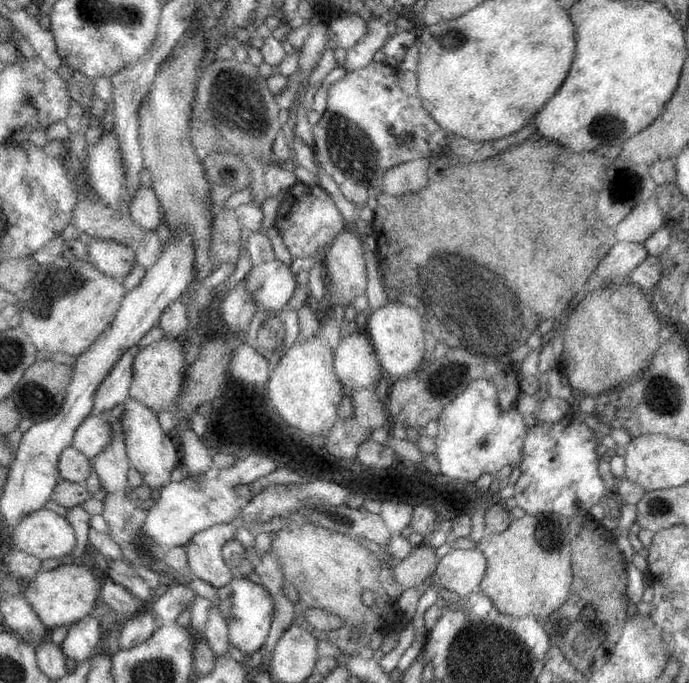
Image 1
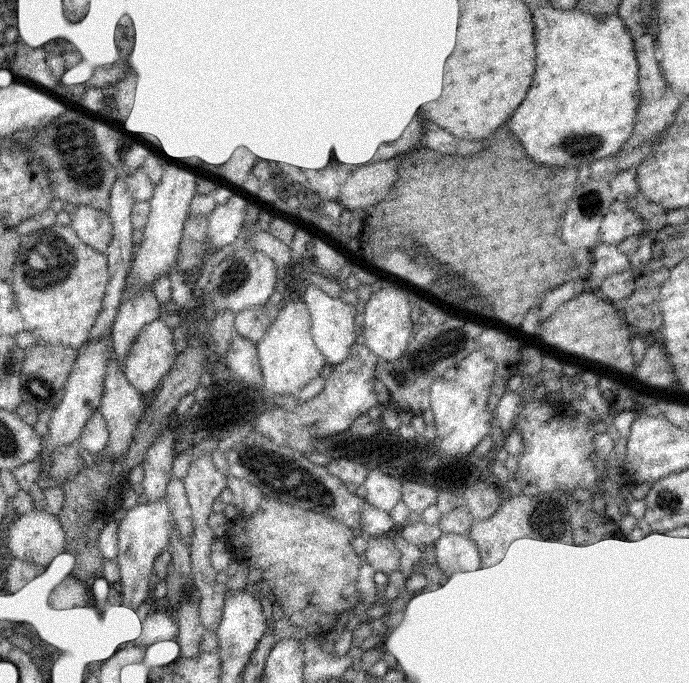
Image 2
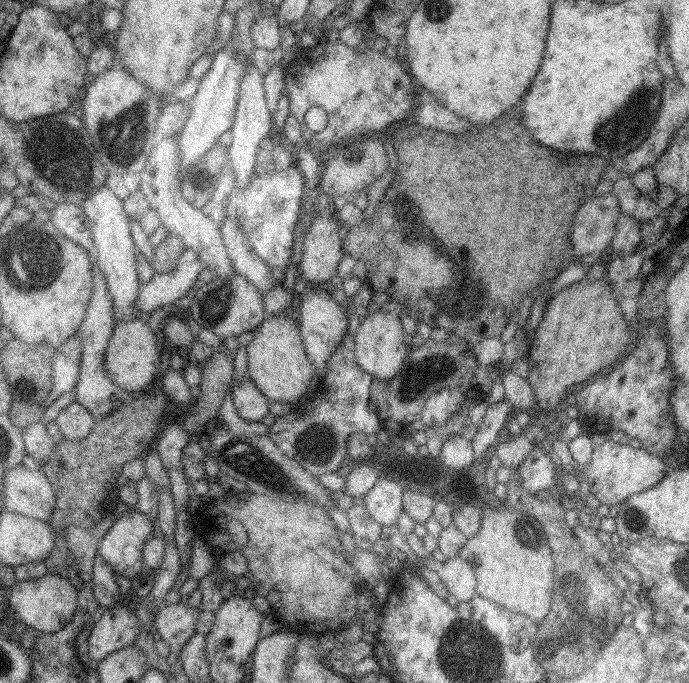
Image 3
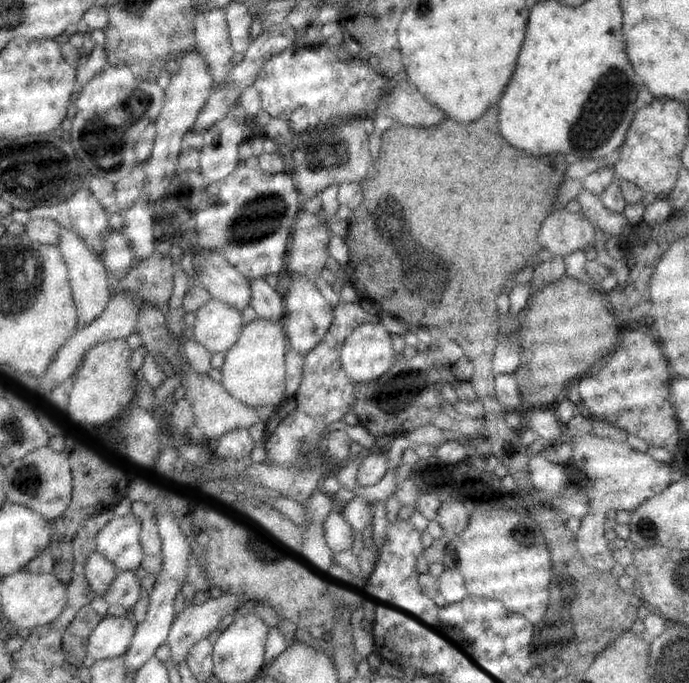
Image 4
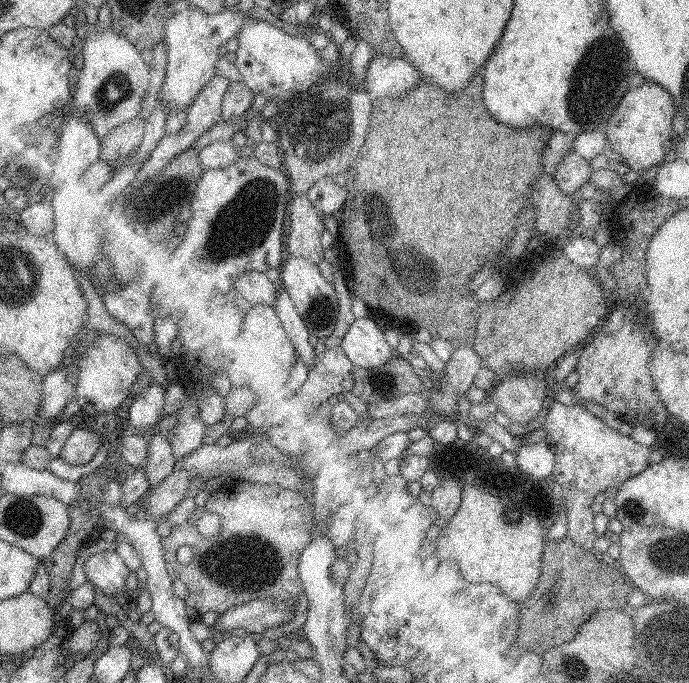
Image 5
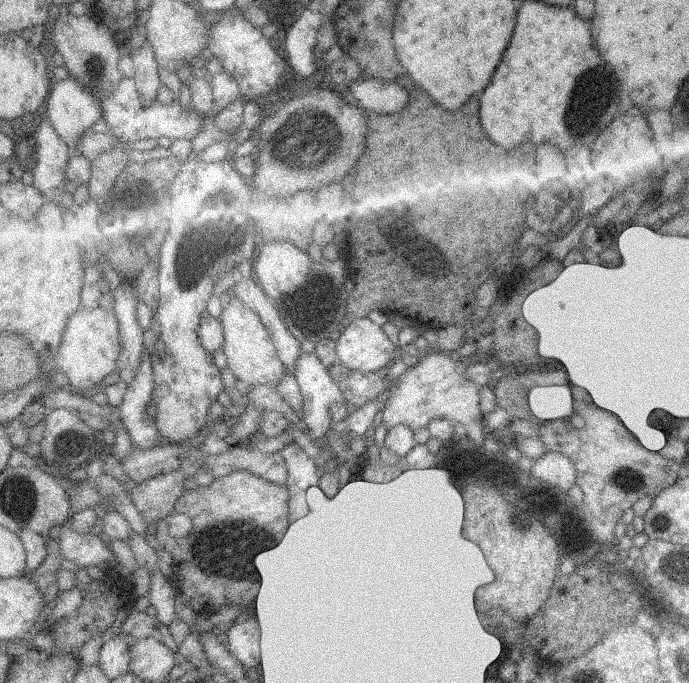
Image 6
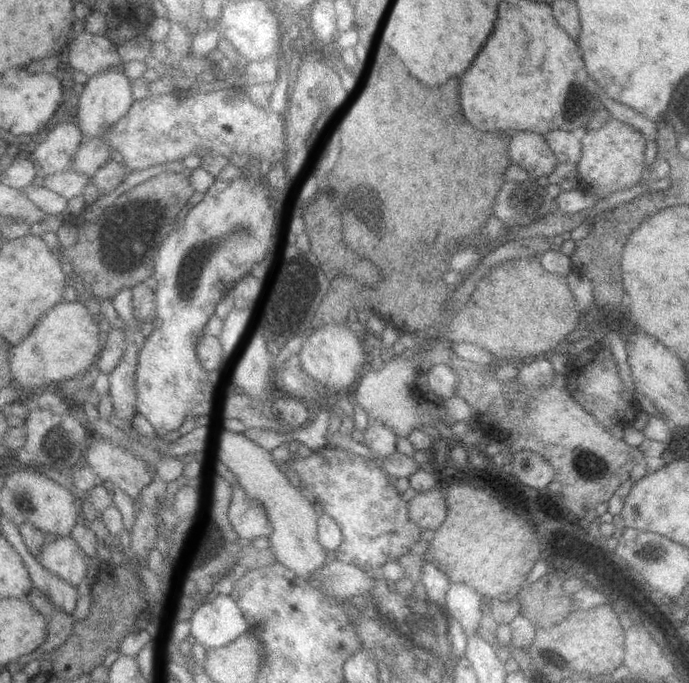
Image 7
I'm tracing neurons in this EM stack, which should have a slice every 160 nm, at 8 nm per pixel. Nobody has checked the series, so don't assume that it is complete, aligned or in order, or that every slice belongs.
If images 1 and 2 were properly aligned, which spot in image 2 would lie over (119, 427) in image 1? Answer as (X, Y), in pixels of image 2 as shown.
(128, 420)

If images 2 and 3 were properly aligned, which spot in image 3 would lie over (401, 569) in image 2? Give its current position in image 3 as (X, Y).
(408, 583)

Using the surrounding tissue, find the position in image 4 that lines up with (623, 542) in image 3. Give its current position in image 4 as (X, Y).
(639, 550)

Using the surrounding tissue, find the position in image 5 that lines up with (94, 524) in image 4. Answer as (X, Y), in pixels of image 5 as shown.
(91, 556)

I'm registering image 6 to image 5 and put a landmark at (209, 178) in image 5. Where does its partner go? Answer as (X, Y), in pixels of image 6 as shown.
(193, 180)

